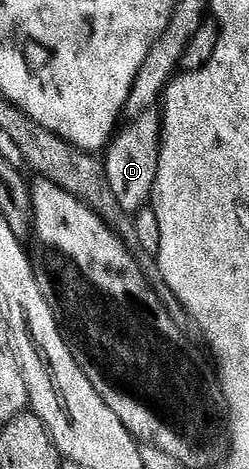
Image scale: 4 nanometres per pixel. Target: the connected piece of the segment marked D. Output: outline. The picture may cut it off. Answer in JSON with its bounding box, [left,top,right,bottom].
[103,109,161,215]

